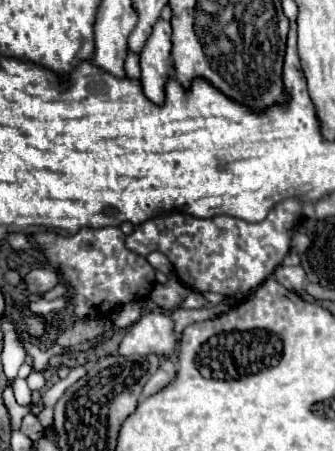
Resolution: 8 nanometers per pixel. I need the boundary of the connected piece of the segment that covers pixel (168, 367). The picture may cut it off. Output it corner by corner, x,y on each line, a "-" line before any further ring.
164,358
158,372
146,382
144,390
142,390
142,396
152,396
156,394
158,390
162,390
168,382
172,382
172,378
176,376
176,366
174,366
174,360
170,358

